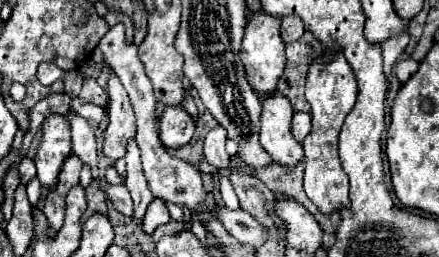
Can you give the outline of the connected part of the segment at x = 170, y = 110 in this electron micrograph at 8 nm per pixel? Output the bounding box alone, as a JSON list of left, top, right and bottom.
[158,107,194,149]

